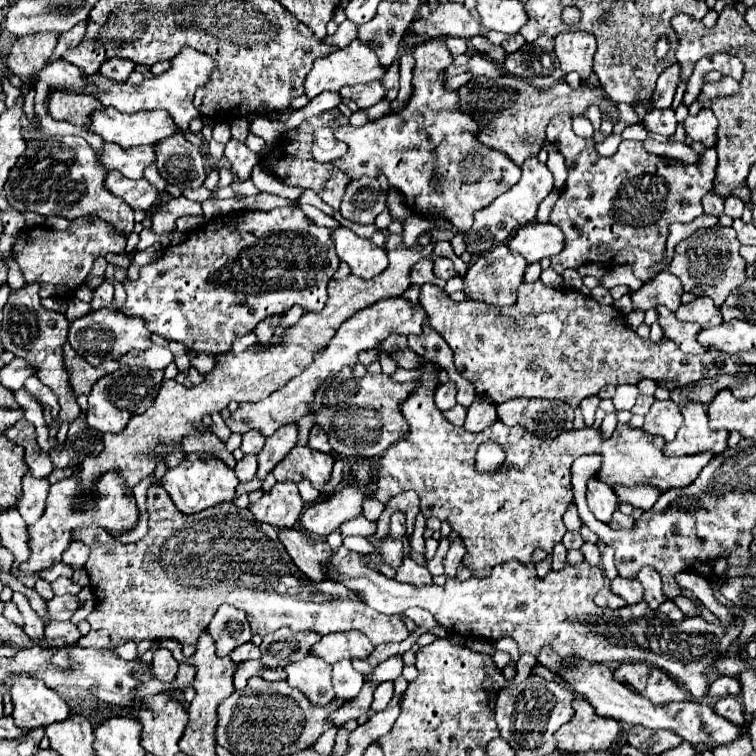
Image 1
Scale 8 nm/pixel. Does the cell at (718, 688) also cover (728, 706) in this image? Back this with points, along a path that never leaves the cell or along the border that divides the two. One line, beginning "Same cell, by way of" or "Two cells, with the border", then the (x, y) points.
Two cells, with the border (719, 698), (728, 696), (740, 697)

